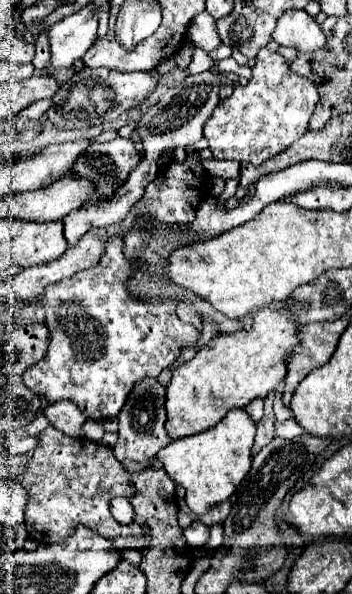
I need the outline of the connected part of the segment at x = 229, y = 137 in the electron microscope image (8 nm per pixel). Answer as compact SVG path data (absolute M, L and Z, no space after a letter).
M268 48L258 52L252 78L246 86L236 86L232 96L220 102L204 126L204 136L216 160L238 160L254 166L284 152L306 130L318 102L312 82L296 76L286 58Z

